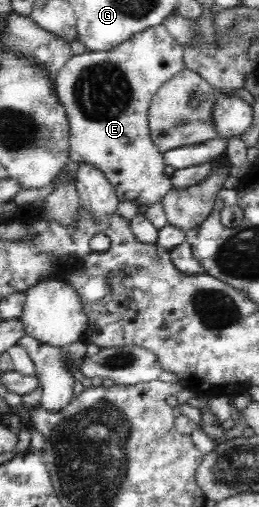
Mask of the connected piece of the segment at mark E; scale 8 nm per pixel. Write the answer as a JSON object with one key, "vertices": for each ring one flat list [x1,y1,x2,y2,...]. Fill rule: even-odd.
{"vertices":[[162,23,157,27,145,28,145,31,137,32,130,39,123,41,117,47,111,48,109,51,89,51,79,55,70,55,63,68,57,73,55,79,56,95,59,98,65,115,69,122,69,147,70,147,70,161,88,163,94,165,99,171,103,172,104,178,114,187,116,198,119,201,134,201,138,209,143,210,149,204,160,202,163,196,171,189,171,177,165,174,164,157,155,143,153,143,152,136,148,124,148,105,159,87,161,87,167,79,178,75,183,71,184,65,184,47,176,40,175,36,168,31]]}

